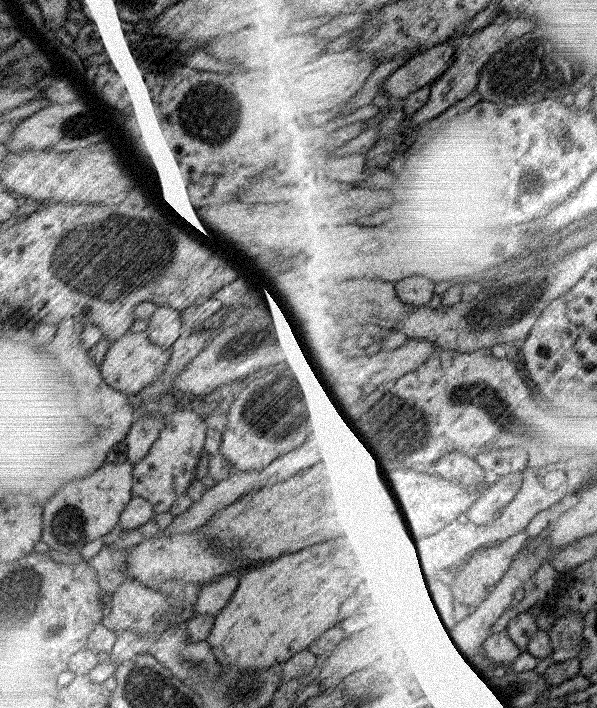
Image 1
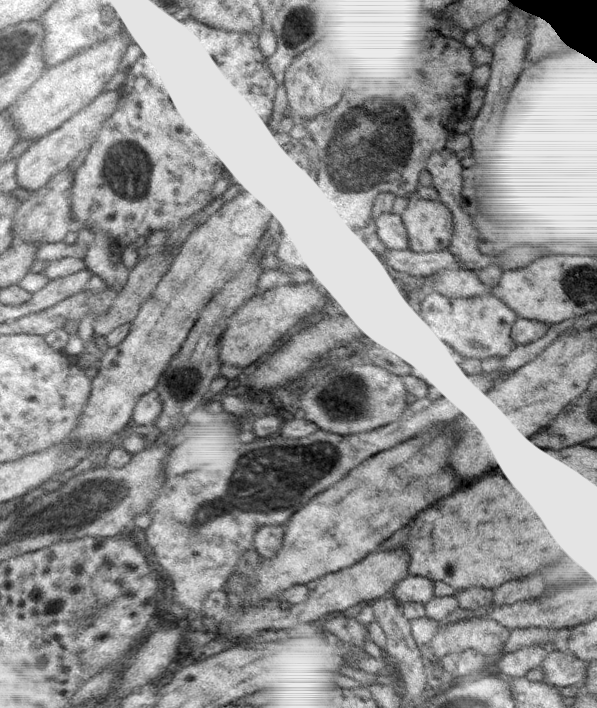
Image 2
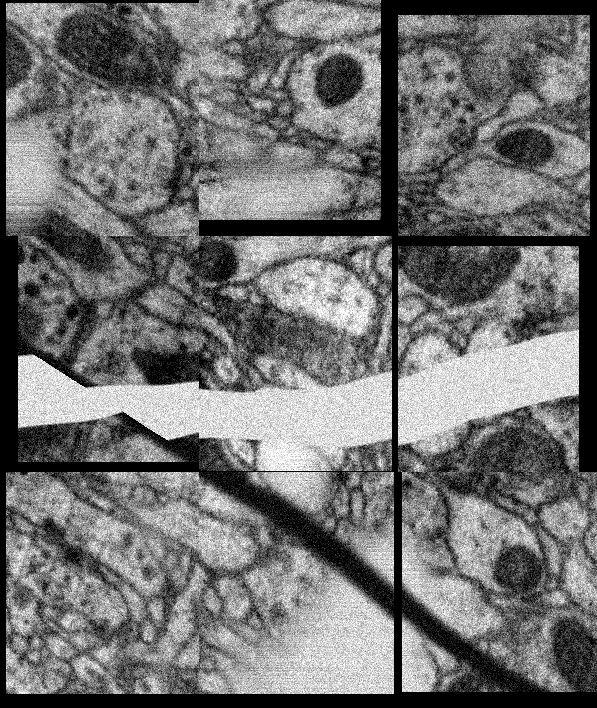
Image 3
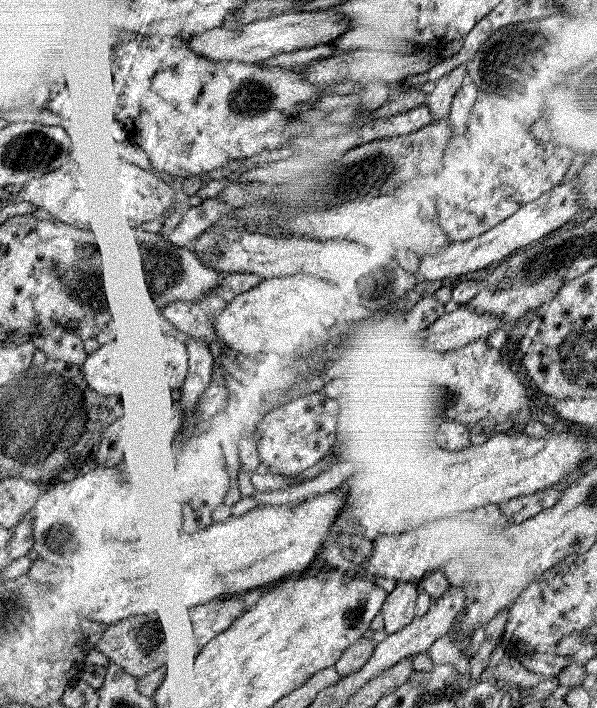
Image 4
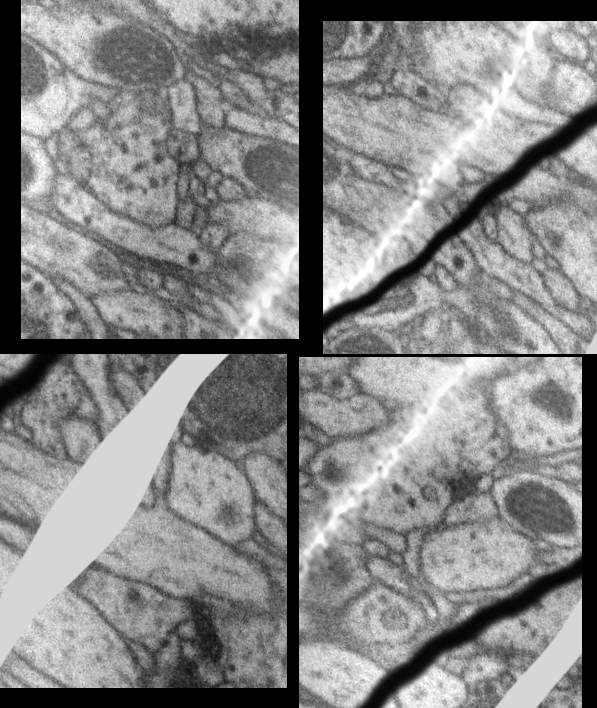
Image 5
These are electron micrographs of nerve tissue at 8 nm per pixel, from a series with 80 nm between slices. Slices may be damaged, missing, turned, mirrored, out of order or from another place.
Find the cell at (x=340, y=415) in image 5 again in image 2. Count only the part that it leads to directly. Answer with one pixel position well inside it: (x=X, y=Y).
(x=39, y=165)

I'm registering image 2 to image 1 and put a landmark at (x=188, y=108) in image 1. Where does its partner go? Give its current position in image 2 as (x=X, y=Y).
(x=132, y=151)

